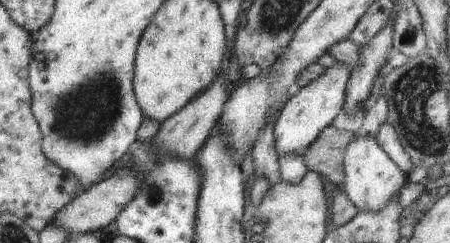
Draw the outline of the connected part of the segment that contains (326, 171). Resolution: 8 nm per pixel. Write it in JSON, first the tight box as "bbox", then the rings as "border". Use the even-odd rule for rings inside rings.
{"bbox":[303,127,357,185],"border":[[[326,127],[306,149],[303,157],[309,172],[317,172],[337,185],[343,185],[346,175],[344,155],[347,146],[357,137],[353,132]]]}

